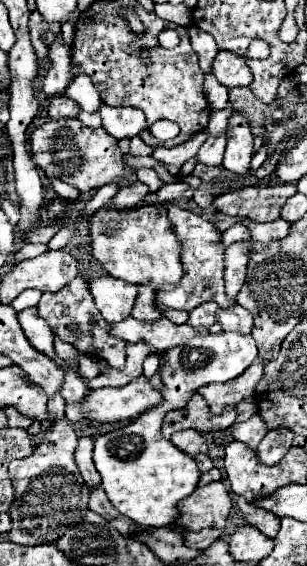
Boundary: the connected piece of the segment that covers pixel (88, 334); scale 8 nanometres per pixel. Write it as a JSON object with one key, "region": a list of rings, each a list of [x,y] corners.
{"region":[[[75,277],[73,281],[69,281],[57,293],[43,293],[37,309],[39,309],[39,315],[49,325],[53,325],[53,331],[61,341],[71,343],[77,351],[81,351],[81,353],[85,353],[93,359],[107,361],[111,367],[121,369],[125,365],[127,343],[121,343],[121,339],[113,339],[109,335],[111,323],[105,323],[105,319],[101,319],[101,313],[97,311],[95,303],[93,303],[93,297],[89,293],[87,281],[83,277]]]}

